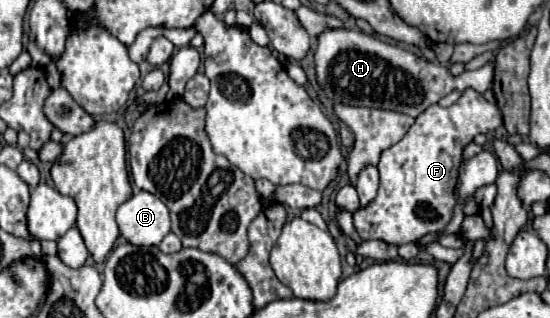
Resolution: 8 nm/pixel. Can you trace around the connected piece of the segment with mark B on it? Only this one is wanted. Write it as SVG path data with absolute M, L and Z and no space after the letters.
M136 192L118 212L120 234L134 246L156 246L170 232L170 214L164 202L150 192Z

